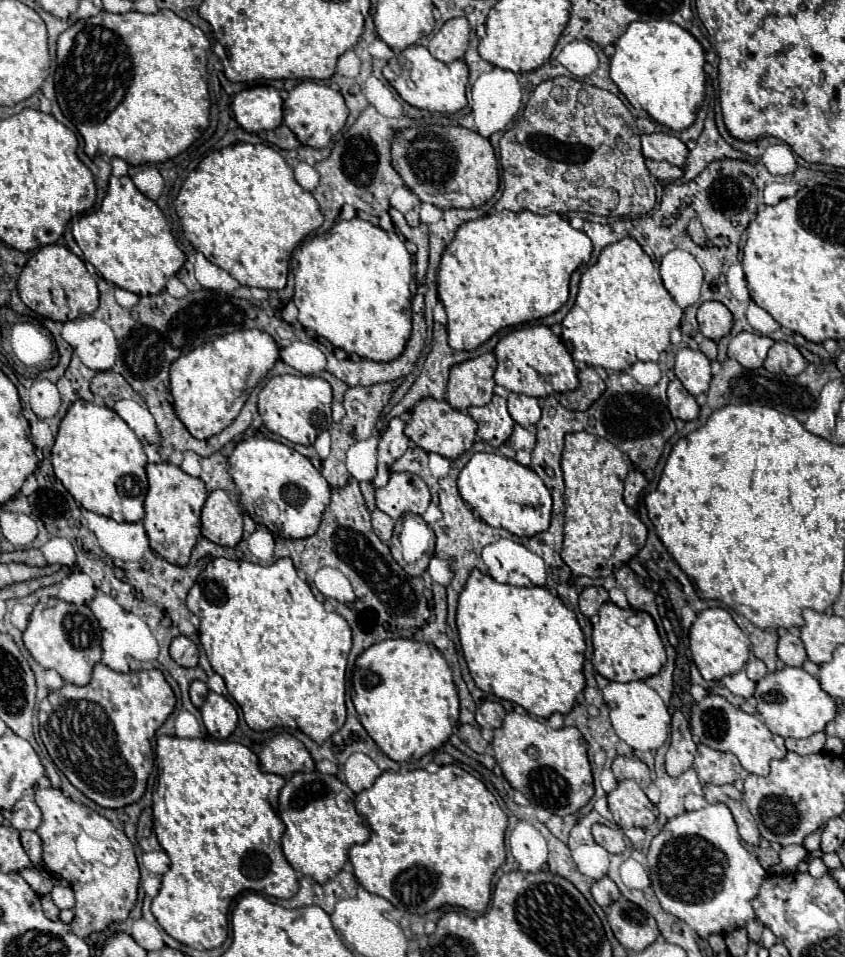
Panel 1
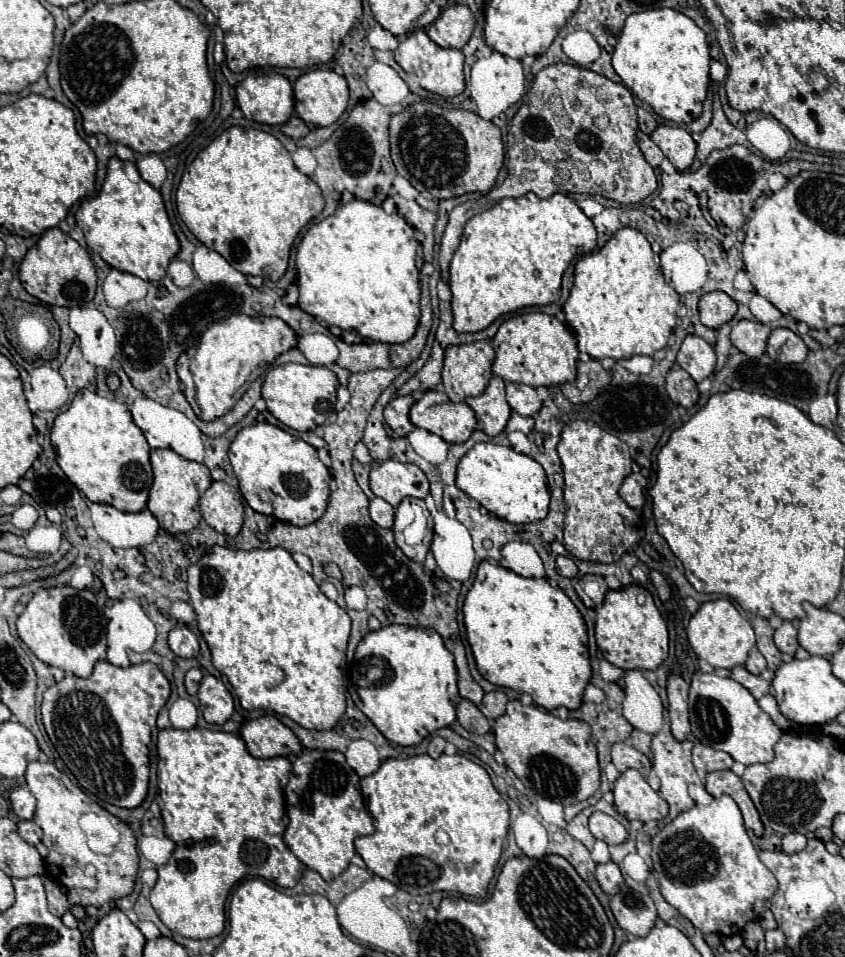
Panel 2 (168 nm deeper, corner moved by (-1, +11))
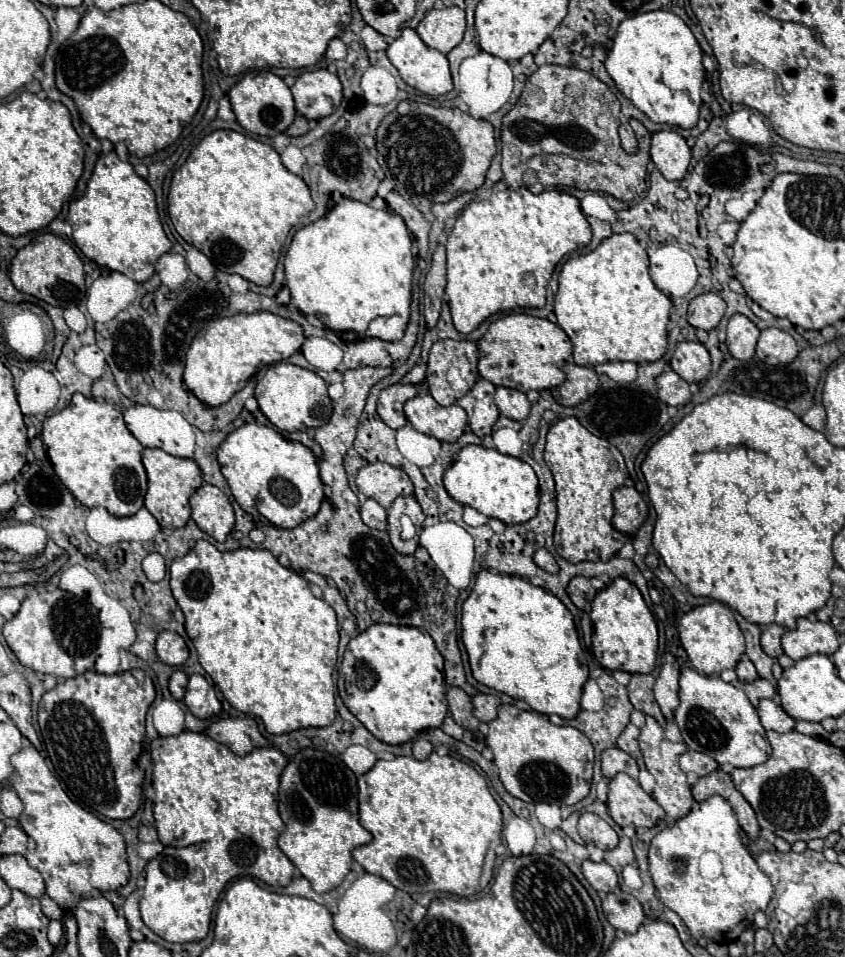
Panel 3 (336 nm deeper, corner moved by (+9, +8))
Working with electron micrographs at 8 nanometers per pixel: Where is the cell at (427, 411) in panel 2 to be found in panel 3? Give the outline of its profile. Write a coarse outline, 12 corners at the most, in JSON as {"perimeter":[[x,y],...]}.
{"perimeter":[[431,395],[409,399],[405,415],[417,431],[455,443],[467,427],[459,405]]}

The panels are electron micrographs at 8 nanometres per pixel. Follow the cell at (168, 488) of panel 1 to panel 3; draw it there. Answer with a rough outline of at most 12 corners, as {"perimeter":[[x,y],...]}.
{"perimeter":[[145,449],[145,507],[161,527],[185,527],[201,487],[193,459]]}

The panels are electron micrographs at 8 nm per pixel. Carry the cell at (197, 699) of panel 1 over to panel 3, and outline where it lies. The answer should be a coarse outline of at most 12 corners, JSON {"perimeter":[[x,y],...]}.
{"perimeter":[[175,671],[169,679],[171,695],[181,701],[187,675]]}

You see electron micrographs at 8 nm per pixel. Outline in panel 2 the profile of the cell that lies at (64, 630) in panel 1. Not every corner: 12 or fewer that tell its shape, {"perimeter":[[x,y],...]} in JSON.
{"perimeter":[[91,590],[35,592],[17,632],[39,660],[81,678],[107,650]]}

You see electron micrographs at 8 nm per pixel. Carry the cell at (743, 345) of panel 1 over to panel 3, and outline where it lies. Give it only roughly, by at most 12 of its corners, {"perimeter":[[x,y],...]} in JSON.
{"perimeter":[[737,313],[727,323],[729,353],[749,361],[759,329]]}

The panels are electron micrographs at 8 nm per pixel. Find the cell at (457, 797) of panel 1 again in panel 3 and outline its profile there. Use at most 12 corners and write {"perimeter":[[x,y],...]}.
{"perimeter":[[435,751],[357,783],[353,859],[407,893],[488,885],[501,809]]}

